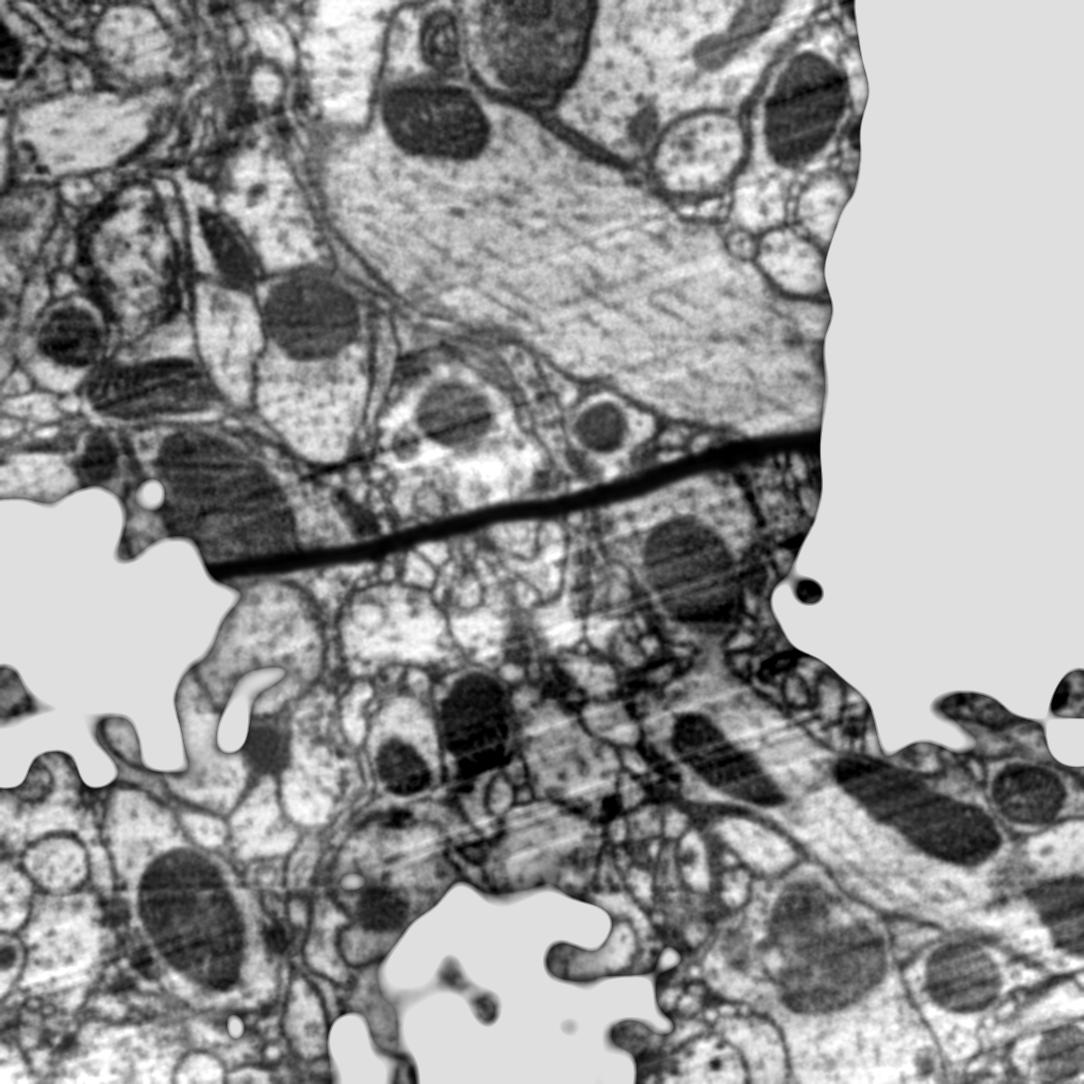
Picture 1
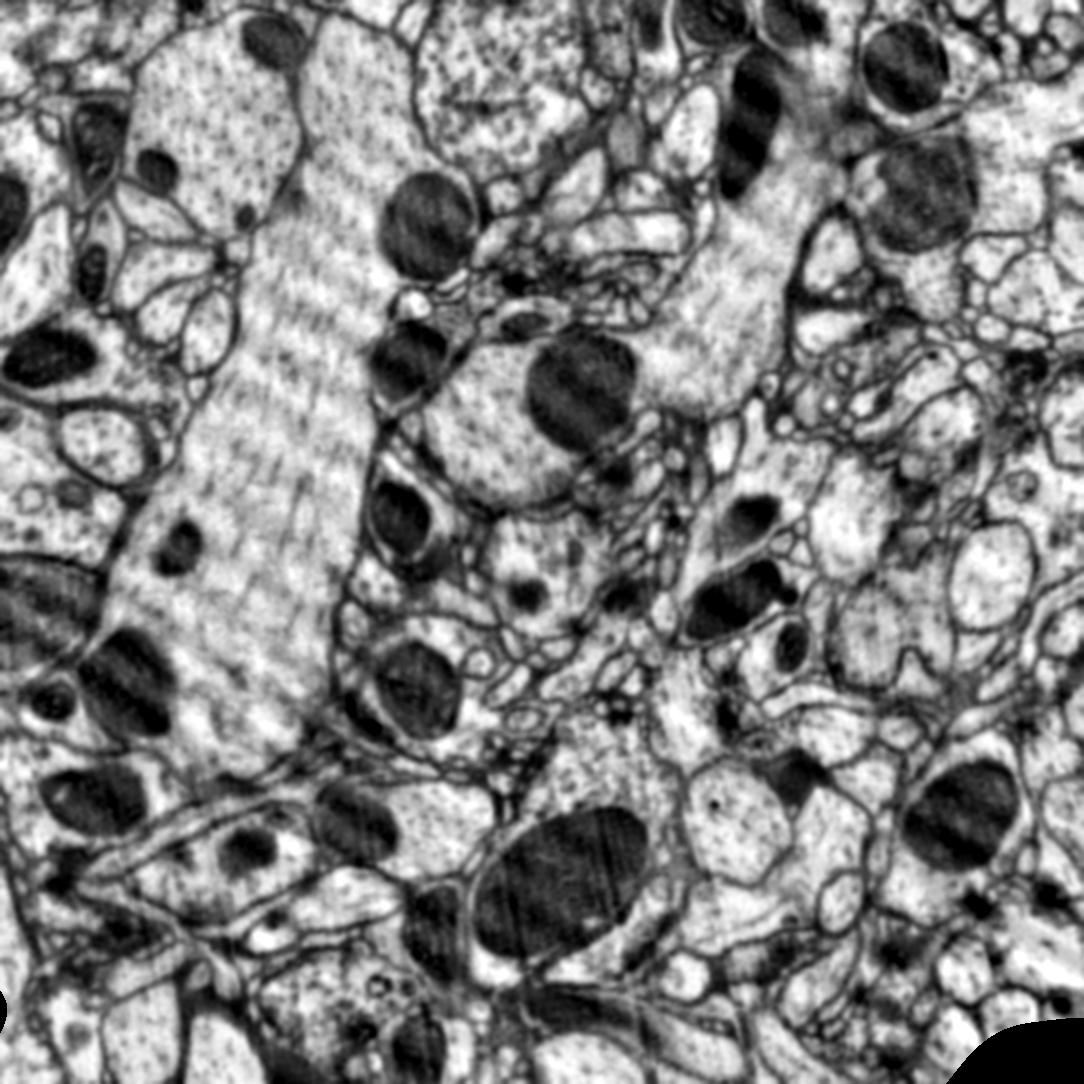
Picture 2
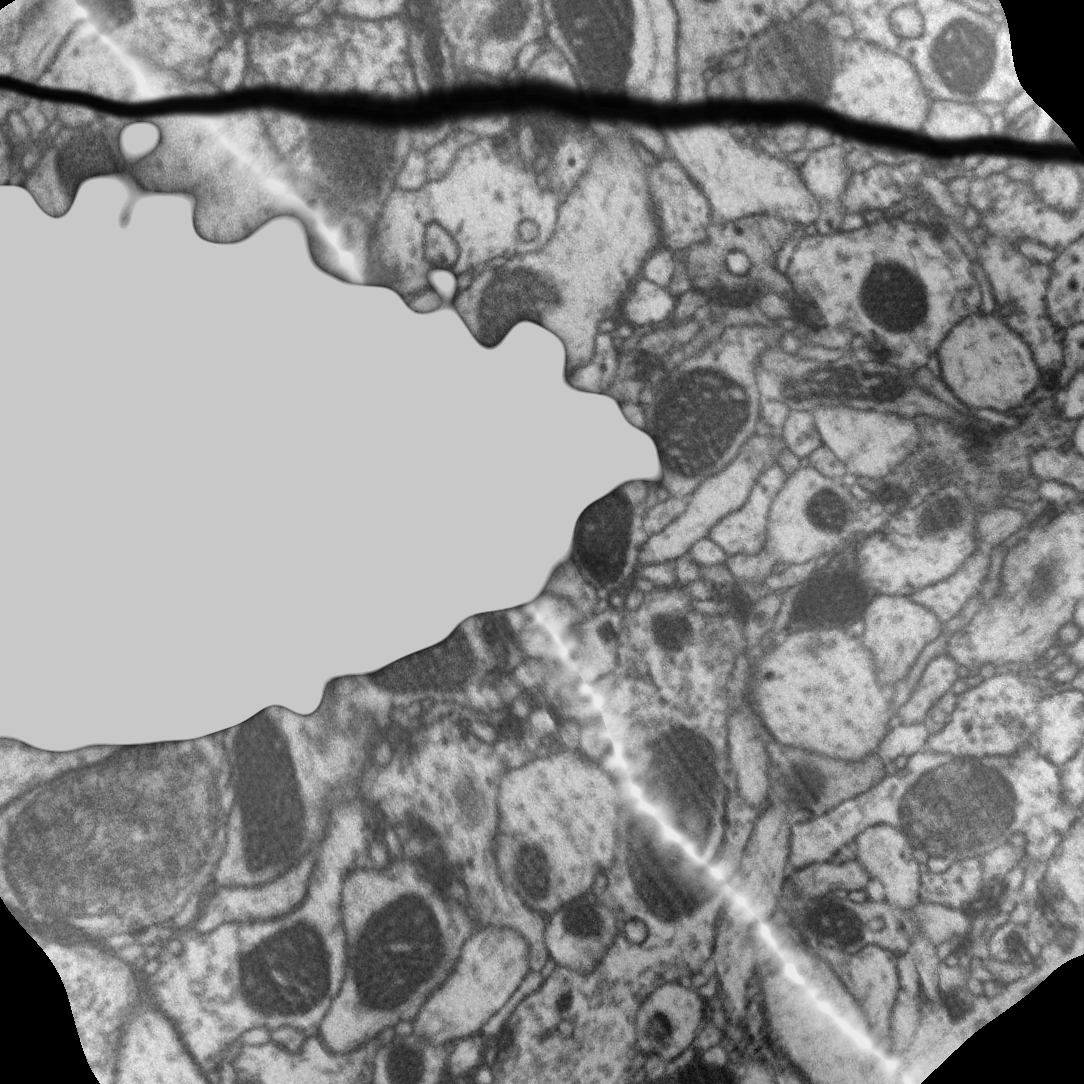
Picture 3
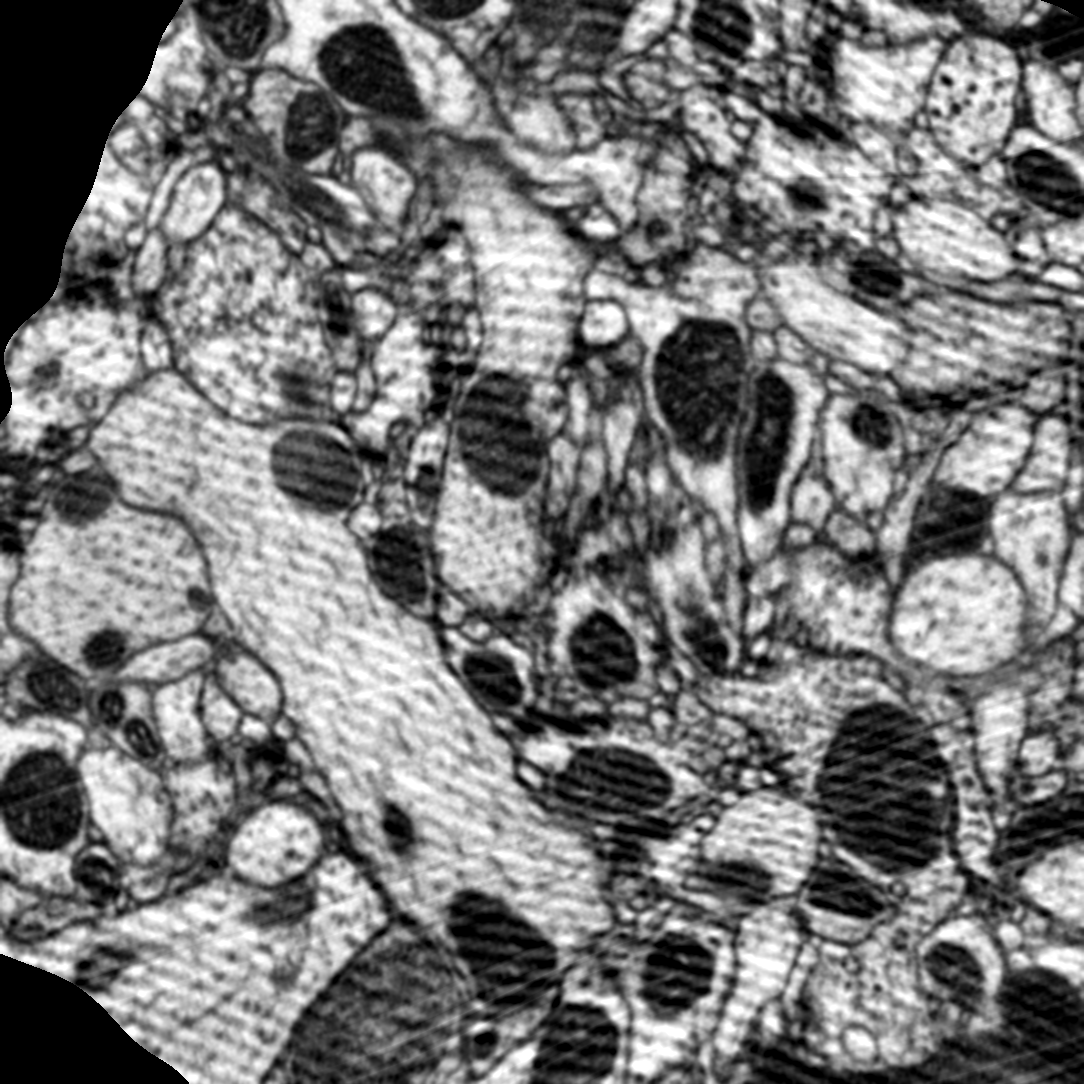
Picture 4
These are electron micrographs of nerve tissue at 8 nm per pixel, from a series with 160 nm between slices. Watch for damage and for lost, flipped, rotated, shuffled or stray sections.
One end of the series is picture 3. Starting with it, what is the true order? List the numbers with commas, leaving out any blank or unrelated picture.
3, 4, 2, 1

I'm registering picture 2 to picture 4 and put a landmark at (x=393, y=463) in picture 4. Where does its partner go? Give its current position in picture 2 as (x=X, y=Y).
(x=487, y=291)

